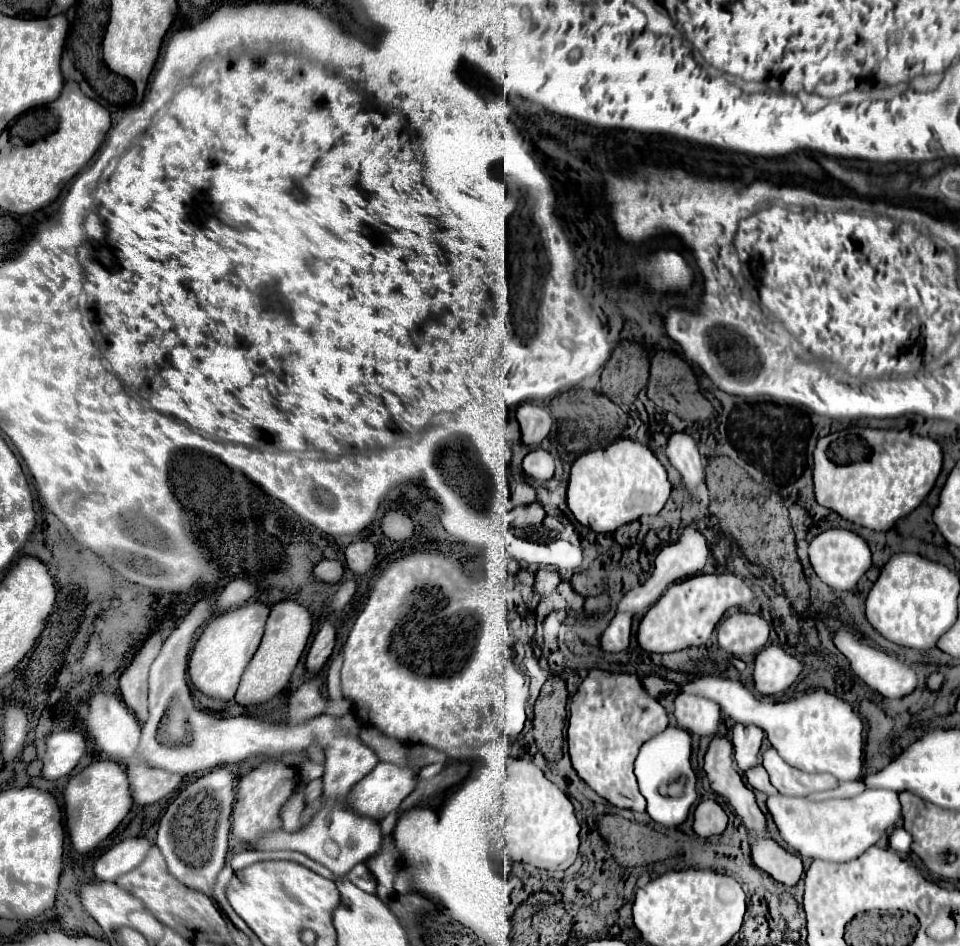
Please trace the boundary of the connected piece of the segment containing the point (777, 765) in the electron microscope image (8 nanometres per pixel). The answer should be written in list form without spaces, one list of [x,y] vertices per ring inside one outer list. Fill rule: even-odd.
[[[772,747],[764,751],[762,765],[770,775],[770,783],[784,795],[806,797],[808,793],[814,793],[814,791],[826,791],[830,787],[832,789],[838,787],[838,779],[834,775],[804,773],[800,769],[794,769]]]

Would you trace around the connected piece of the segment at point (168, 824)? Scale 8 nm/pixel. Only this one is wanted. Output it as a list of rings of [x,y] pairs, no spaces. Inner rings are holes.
[[[218,767],[188,783],[168,805],[156,835],[156,845],[168,863],[168,871],[186,887],[198,889],[208,897],[214,895],[214,883],[228,853],[230,813],[236,797],[234,779],[226,767]]]

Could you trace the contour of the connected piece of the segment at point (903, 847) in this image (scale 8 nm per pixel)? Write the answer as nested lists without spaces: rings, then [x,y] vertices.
[[[896,827],[890,837],[890,847],[898,853],[910,853],[910,845],[912,845],[912,835],[904,827]]]

